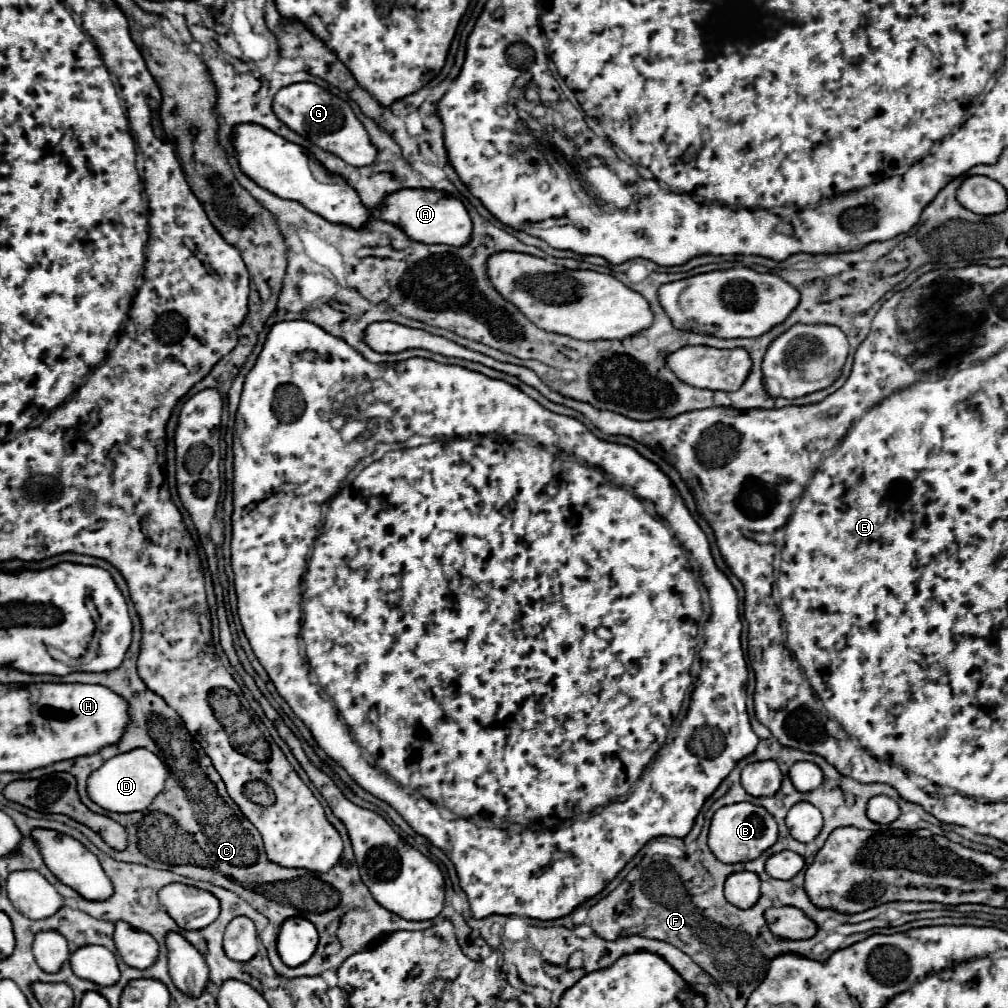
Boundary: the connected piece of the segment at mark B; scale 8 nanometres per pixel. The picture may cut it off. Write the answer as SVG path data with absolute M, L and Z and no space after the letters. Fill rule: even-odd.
M749 802L723 806L721 810L715 812L715 816L711 820L709 848L715 854L715 858L725 864L739 864L739 862L757 860L775 842L777 842L777 822L761 806L755 806Z

